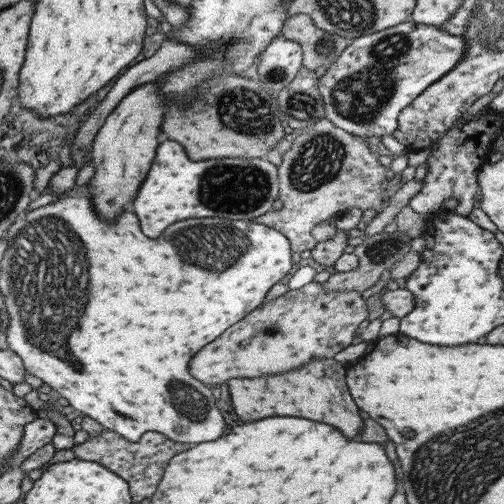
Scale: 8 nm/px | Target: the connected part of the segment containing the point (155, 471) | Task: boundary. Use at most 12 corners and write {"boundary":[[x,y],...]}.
{"boundary":[[108,429],[72,449],[152,498],[176,442],[145,432],[132,442]]}

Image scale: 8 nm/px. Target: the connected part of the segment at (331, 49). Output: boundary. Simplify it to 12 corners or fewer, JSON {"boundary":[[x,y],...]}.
{"boundary":[[306,13],[290,16],[280,34],[302,47],[310,70],[330,66],[350,41],[318,28]]}

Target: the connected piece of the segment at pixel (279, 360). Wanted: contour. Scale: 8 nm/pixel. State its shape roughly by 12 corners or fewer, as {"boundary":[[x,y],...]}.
{"boundary":[[314,281],[262,303],[190,360],[214,385],[332,358],[367,323]]}

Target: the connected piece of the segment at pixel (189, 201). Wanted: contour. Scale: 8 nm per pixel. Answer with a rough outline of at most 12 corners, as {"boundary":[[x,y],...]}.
{"boundary":[[158,146],[132,206],[158,238],[186,218],[257,218],[279,198],[267,158],[192,162]]}

